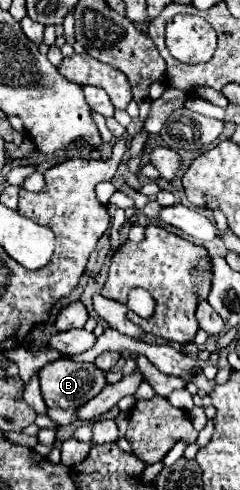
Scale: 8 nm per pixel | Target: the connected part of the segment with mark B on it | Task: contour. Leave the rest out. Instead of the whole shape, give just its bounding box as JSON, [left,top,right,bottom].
[40,358,106,408]

